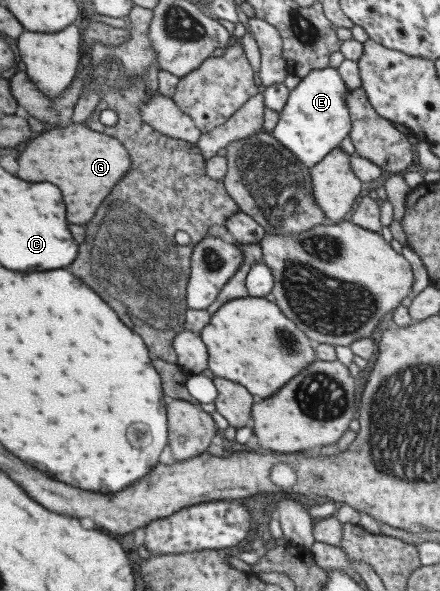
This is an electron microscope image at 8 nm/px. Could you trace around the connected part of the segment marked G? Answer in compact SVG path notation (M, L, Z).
M71 122L30 140L18 156L16 176L26 182L50 182L58 186L66 206L66 222L82 224L92 218L102 198L129 172L130 159L116 138L88 130L85 124Z

